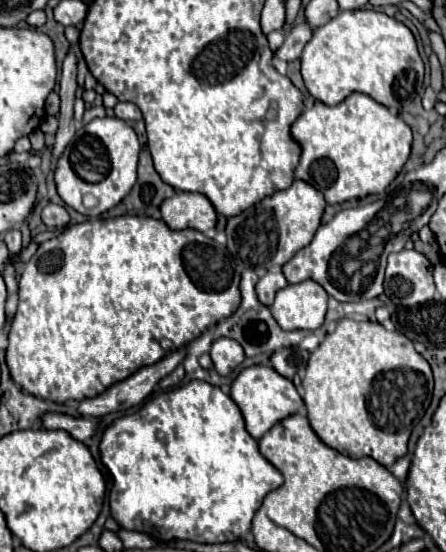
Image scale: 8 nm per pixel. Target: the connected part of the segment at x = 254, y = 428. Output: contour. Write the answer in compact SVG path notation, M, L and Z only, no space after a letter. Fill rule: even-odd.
M251 366L251 368L243 368L239 372L239 376L233 380L229 394L231 394L233 402L239 406L241 414L243 414L247 432L255 440L259 440L279 420L295 414L303 406L303 400L301 400L299 392L295 390L293 382L287 380L287 378L283 378L283 376L279 376L275 370L271 370L271 366Z

